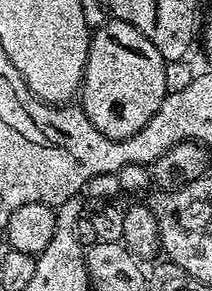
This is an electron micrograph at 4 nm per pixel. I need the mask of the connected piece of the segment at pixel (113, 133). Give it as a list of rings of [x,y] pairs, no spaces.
[[[109,20],[91,35],[84,65],[82,109],[84,115],[107,138],[132,138],[158,112],[166,88],[163,56],[130,24]]]

